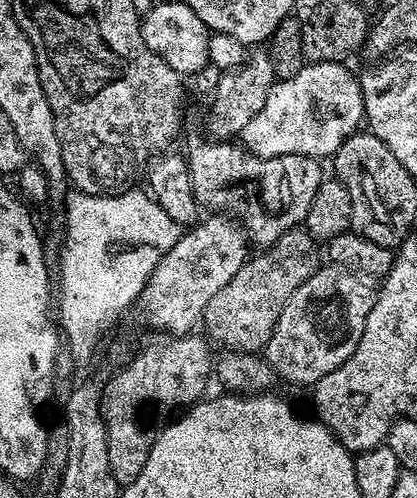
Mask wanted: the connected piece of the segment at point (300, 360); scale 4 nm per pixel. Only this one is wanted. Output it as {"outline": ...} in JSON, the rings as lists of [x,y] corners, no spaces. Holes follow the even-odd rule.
{"outline":[[[320,266],[296,290],[293,298],[289,298],[289,302],[285,304],[285,310],[281,310],[281,318],[277,319],[277,326],[267,344],[271,347],[271,352],[265,359],[280,381],[288,380],[291,384],[314,386],[325,378],[325,374],[341,366],[341,362],[345,362],[349,354],[353,354],[353,350],[357,350],[357,342],[361,342],[369,310],[373,310],[377,295],[376,289],[371,289],[367,284],[370,283],[357,272],[348,272],[345,268],[334,266]],[[275,348],[283,348],[283,356],[277,356]]]}

